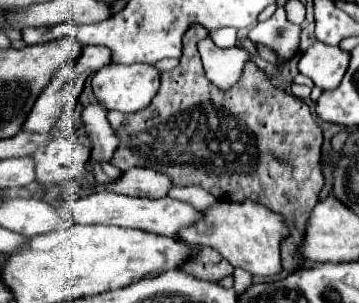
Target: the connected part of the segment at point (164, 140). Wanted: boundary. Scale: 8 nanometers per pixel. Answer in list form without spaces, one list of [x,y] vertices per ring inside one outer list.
[[[191,24],[187,28],[183,36],[183,56],[179,66],[171,72],[161,74],[159,92],[143,112],[109,114],[109,122],[121,140],[117,152],[111,158],[111,164],[121,170],[129,170],[133,166],[155,168],[169,174],[175,186],[201,186],[219,200],[253,200],[283,214],[287,226],[291,228],[291,236],[297,240],[295,246],[285,242],[281,246],[283,270],[285,274],[293,274],[303,264],[307,264],[305,258],[299,256],[297,246],[303,244],[309,212],[313,212],[315,204],[319,202],[319,194],[325,184],[319,160],[323,144],[321,128],[305,102],[269,84],[265,72],[259,70],[259,66],[251,60],[249,64],[245,64],[245,72],[241,74],[241,80],[233,84],[233,88],[221,90],[213,86],[205,78],[205,72],[199,64],[197,42],[203,38],[201,32],[201,24]]]

